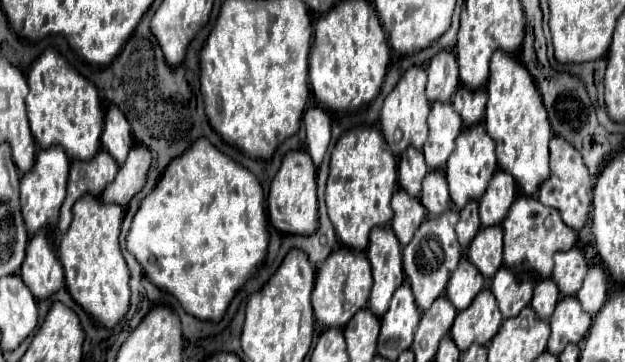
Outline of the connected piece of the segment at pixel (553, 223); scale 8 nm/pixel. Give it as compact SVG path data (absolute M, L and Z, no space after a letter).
M518 194L514 206L510 206L508 216L502 222L504 230L504 264L510 268L530 268L538 278L550 276L552 272L552 256L558 250L568 250L578 240L576 230L566 226L562 218L558 218L558 210L550 210L542 206L536 198Z

